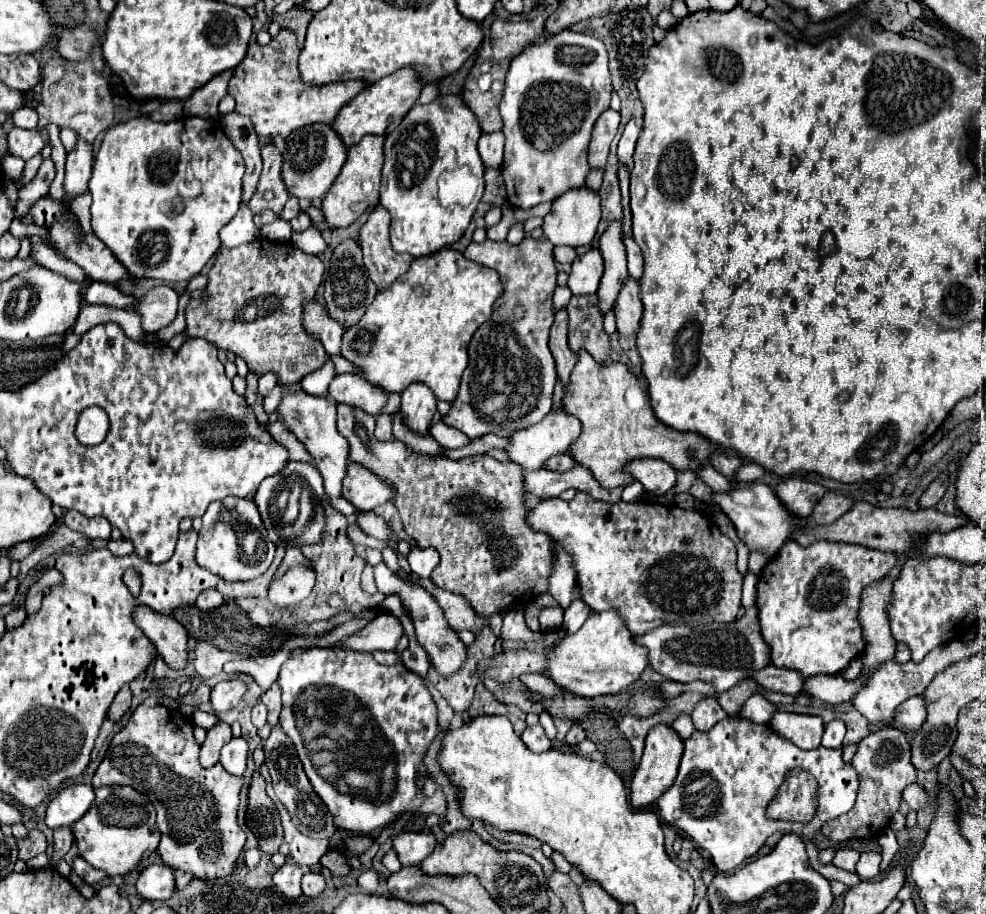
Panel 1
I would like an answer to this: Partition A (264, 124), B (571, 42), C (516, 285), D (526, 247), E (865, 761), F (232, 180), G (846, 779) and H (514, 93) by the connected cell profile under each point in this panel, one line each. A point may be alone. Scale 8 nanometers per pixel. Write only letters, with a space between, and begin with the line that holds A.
A
B H
C D
E
F
G

